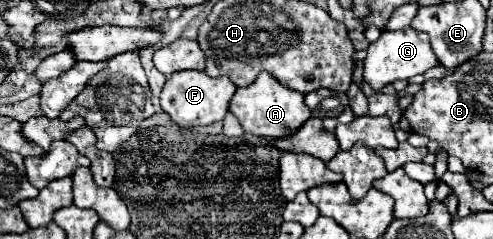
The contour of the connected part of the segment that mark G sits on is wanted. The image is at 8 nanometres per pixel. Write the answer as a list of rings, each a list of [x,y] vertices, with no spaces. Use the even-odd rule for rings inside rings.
[[[403,27],[397,31],[387,29],[367,49],[367,59],[363,61],[363,79],[375,91],[379,91],[381,87],[385,87],[397,79],[409,79],[409,77],[425,73],[427,69],[433,69],[437,65],[439,65],[437,55],[433,53],[433,49],[429,45],[429,37],[425,33],[419,33],[413,27]]]

